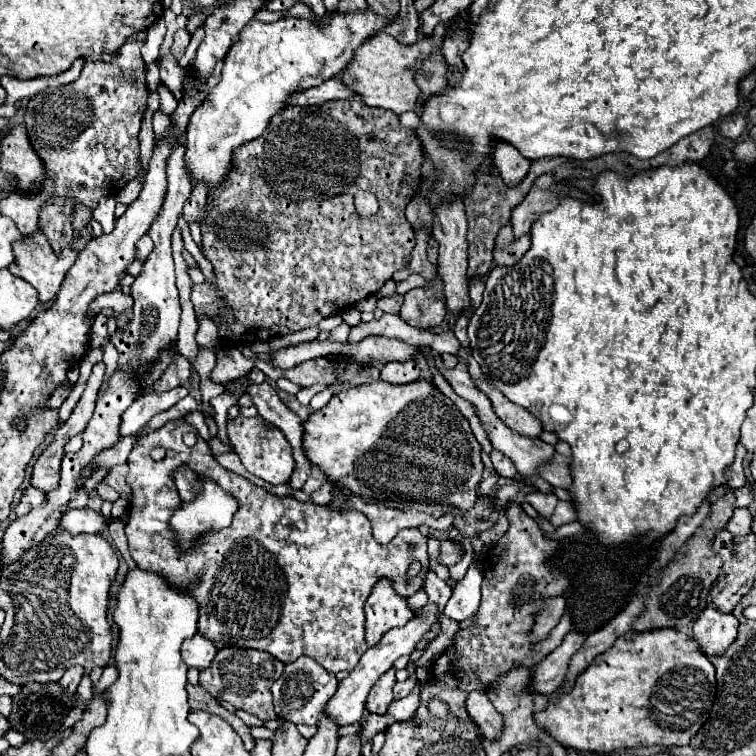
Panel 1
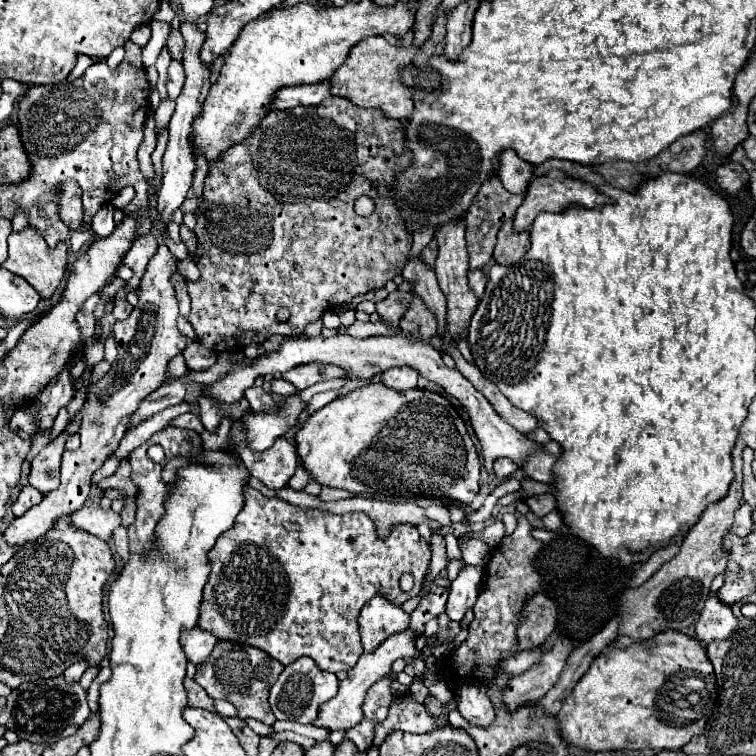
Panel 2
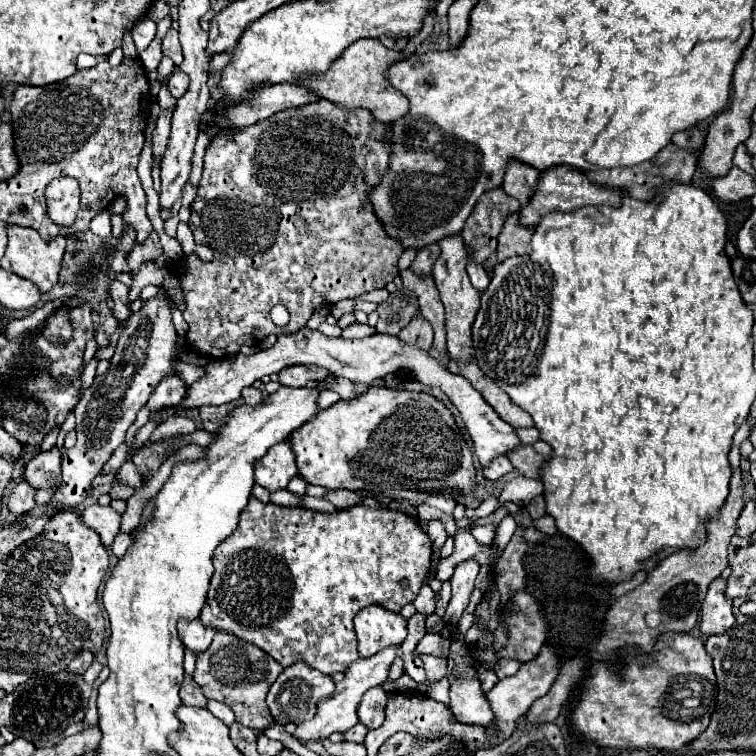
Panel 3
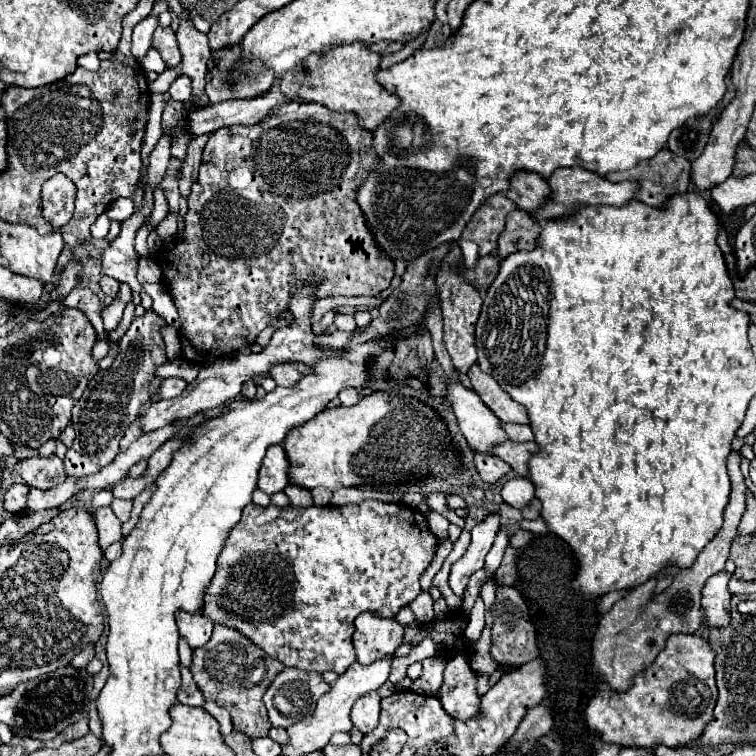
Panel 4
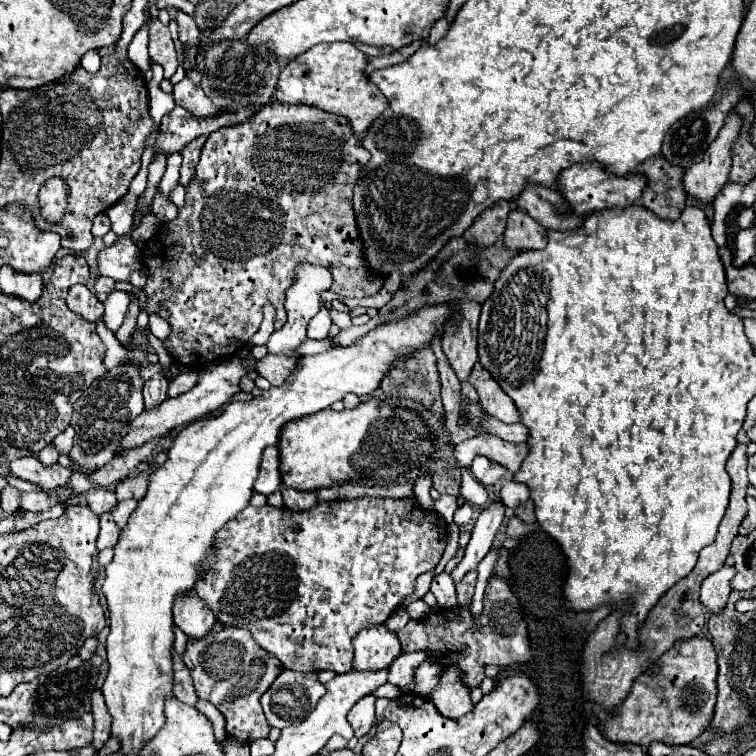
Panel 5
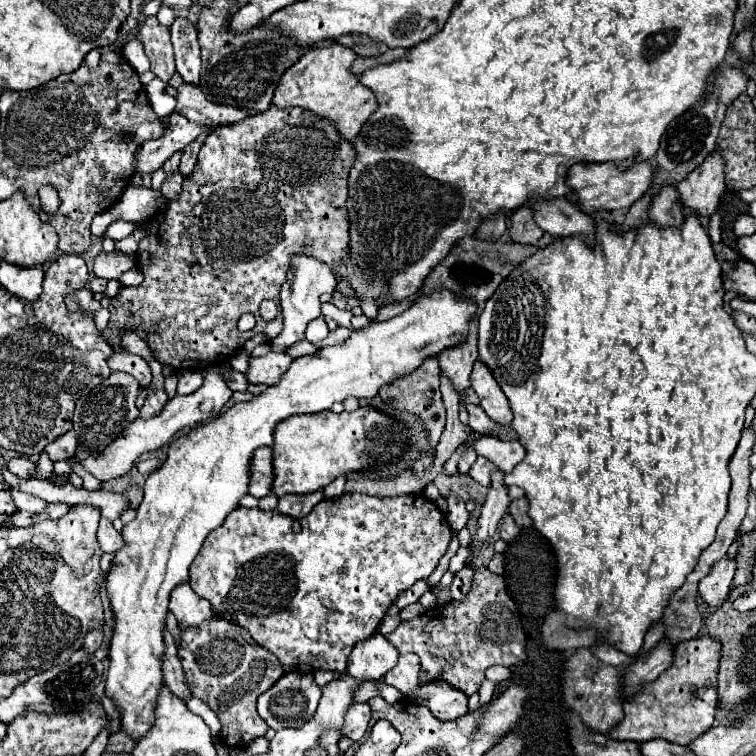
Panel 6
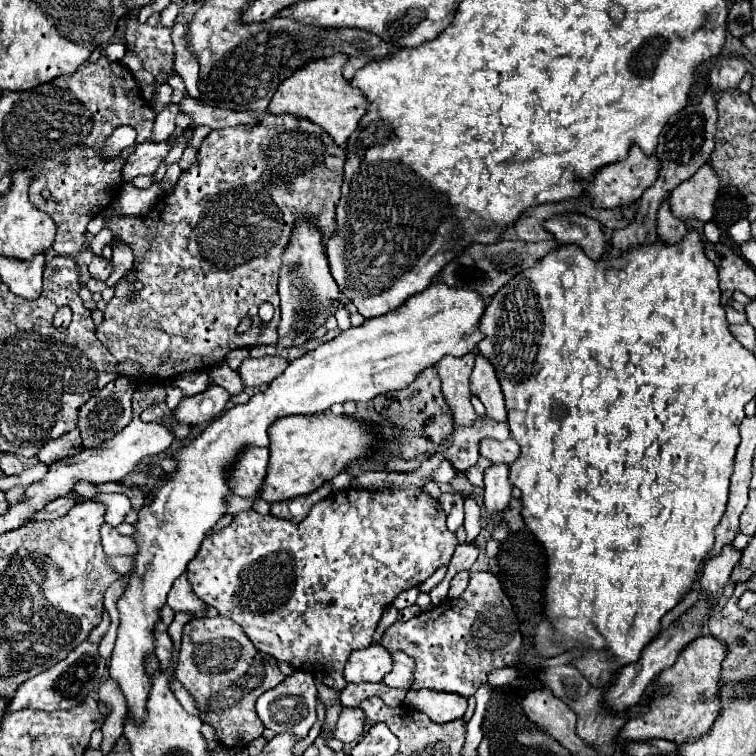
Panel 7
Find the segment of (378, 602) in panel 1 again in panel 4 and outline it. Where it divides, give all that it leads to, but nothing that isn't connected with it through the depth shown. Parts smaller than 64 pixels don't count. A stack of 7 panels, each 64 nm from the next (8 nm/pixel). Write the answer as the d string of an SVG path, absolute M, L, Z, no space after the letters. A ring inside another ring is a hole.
M362 612L354 620L354 626L354 648L360 664L370 664L380 656L394 654L394 650L404 642L404 626L396 618Z

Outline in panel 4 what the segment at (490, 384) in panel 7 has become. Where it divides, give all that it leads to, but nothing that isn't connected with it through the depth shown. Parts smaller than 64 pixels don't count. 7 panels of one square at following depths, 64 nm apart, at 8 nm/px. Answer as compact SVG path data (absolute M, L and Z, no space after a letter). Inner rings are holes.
M472 364L470 370L466 372L472 388L478 392L478 396L482 398L482 402L502 420L502 422L510 422L510 424L528 424L528 412L516 404L498 384L496 380L492 380L492 376L480 372L478 364Z

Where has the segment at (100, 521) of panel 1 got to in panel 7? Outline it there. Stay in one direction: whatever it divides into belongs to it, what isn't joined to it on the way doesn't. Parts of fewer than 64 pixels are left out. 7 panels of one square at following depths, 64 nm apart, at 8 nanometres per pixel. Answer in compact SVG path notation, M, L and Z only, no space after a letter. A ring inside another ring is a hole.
M102 524L100 526L100 536L102 536L102 548L106 552L106 556L126 556L136 552L136 544L132 544L130 536L122 536L116 532L116 528L112 528L110 524Z

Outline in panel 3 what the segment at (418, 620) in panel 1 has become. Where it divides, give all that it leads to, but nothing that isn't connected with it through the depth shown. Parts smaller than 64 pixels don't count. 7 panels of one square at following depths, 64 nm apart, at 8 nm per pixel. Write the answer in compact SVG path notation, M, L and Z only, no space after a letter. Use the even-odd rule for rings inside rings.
M392 644L392 646L386 646L384 650L376 652L374 656L370 658L358 658L348 670L346 670L346 676L342 682L336 684L336 690L334 690L334 696L332 698L324 698L320 700L318 704L318 712L314 716L314 720L306 722L306 724L298 724L298 730L296 730L296 736L298 740L320 740L320 738L326 738L330 736L332 732L346 732L350 730L352 726L358 724L358 706L360 706L360 700L364 696L364 692L372 686L378 686L378 684L384 684L388 680L388 670L390 670L390 664L394 662L394 658L398 656L398 644Z

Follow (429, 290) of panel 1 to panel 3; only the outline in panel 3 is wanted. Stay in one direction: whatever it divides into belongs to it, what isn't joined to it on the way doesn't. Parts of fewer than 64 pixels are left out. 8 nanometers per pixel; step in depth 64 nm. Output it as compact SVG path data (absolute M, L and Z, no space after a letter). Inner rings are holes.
M418 312L410 322L408 326L404 326L398 334L398 338L402 342L408 342L408 344L416 344L424 350L430 350L432 348L432 336L434 336L434 330L432 330L432 324L422 316L422 312Z

